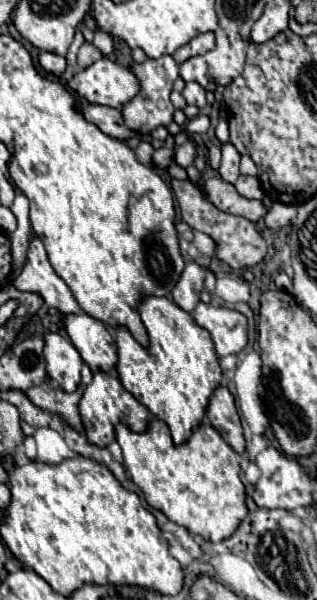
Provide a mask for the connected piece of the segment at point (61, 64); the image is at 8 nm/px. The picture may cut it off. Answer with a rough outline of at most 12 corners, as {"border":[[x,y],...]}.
{"border":[[39,52],[45,72],[61,76],[65,58],[53,52]]}

